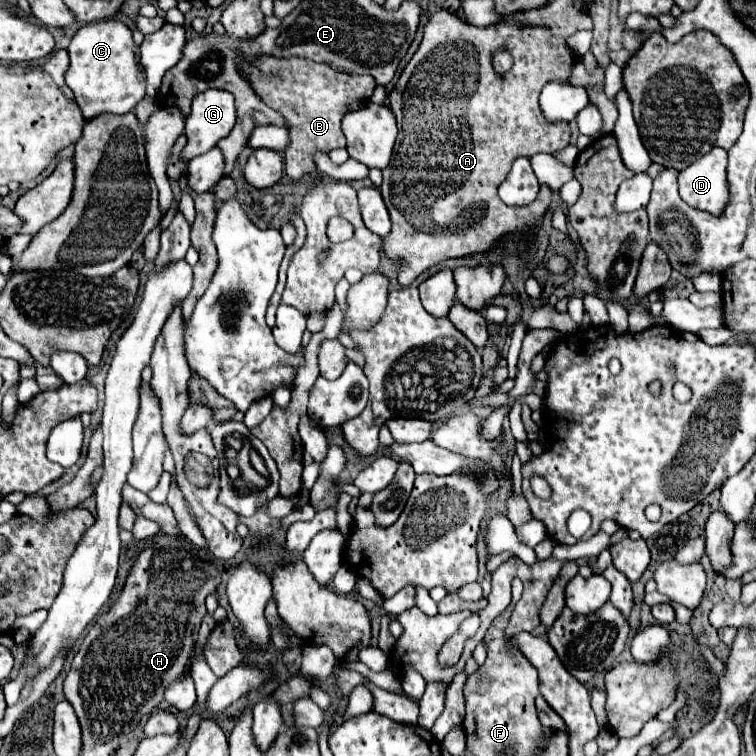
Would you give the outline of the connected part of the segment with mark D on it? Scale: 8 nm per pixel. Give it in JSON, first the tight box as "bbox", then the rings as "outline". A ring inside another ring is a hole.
{"bbox":[678,148,728,214],"outline":[[[712,148],[708,154],[680,172],[678,184],[684,202],[712,214],[720,214],[728,200],[726,150]]]}

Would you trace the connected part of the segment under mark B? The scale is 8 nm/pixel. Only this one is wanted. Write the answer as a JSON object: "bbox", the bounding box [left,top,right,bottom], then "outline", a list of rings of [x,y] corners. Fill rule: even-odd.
{"bbox":[240,56,376,180],"outline":[[[260,56],[254,62],[248,62],[242,58],[240,60],[240,70],[248,76],[248,80],[254,86],[254,92],[274,110],[282,112],[282,116],[288,120],[290,124],[290,136],[292,142],[284,152],[284,168],[286,168],[286,176],[290,180],[302,180],[304,176],[312,176],[318,174],[314,156],[316,152],[324,152],[328,154],[334,148],[346,148],[346,138],[340,130],[340,122],[346,114],[346,110],[356,110],[362,104],[366,104],[376,88],[376,80],[372,76],[350,76],[344,72],[338,72],[334,68],[330,68],[328,64],[318,64],[312,60],[304,60],[304,58],[274,58],[274,56]]]}

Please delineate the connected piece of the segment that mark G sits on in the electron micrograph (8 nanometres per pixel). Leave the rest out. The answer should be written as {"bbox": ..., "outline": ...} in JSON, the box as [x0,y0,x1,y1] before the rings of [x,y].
{"bbox":[182,88,236,160],"outline":[[[208,88],[192,100],[192,112],[186,118],[188,144],[182,152],[184,160],[192,160],[212,146],[236,124],[236,102],[228,90]]]}

